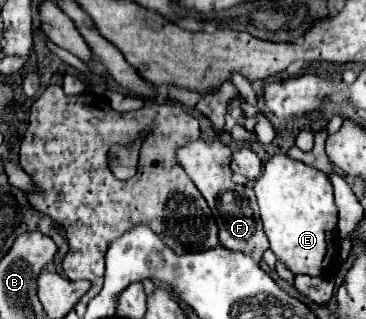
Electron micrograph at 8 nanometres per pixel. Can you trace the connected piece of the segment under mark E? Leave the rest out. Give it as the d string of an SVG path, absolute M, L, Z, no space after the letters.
M273 156L265 168L263 174L255 180L255 196L261 210L263 230L271 242L271 250L293 274L307 274L307 276L321 276L325 266L331 266L331 260L335 256L335 244L337 244L337 206L333 202L333 184L329 178L315 170L305 166L303 162L291 160L287 156Z

